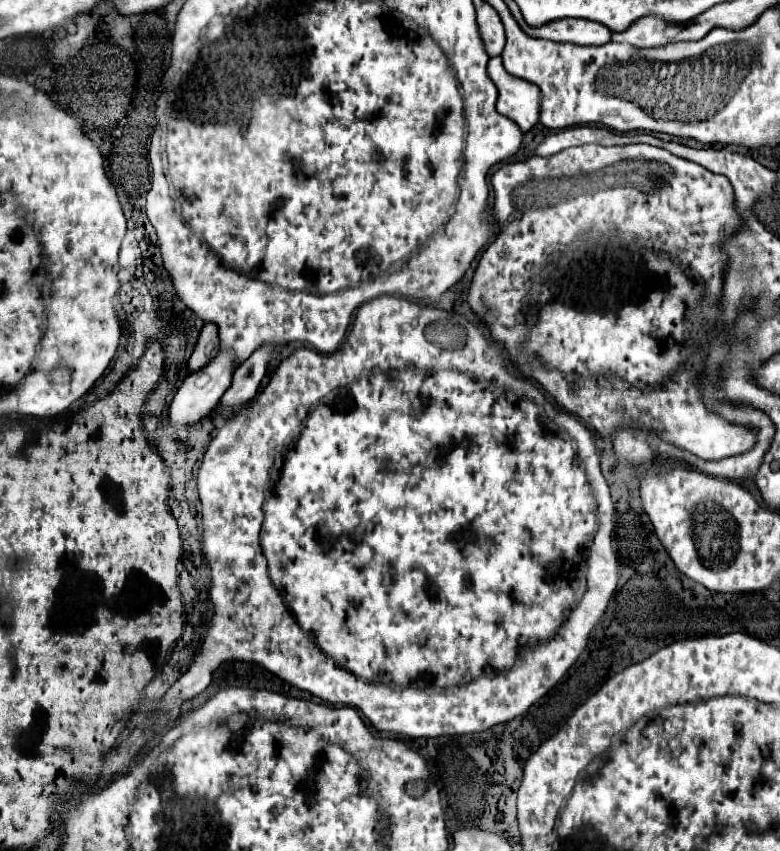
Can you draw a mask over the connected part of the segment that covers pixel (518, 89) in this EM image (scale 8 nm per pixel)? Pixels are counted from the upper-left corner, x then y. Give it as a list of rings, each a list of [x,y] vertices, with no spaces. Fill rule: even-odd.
[[[490,58],[488,76],[498,88],[496,108],[502,116],[510,118],[520,126],[522,132],[528,132],[538,122],[540,108],[540,90],[522,78],[514,78],[502,66],[502,58]]]

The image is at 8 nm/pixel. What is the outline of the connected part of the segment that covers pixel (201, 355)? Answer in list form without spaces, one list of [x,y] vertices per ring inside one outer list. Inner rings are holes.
[[[204,324],[202,332],[200,332],[200,338],[198,338],[198,344],[188,360],[188,370],[190,372],[196,372],[200,370],[202,366],[206,366],[220,350],[220,336],[218,336],[218,328],[216,324]]]

